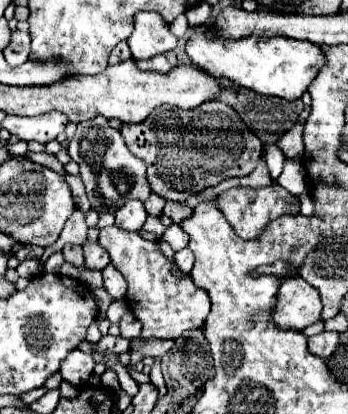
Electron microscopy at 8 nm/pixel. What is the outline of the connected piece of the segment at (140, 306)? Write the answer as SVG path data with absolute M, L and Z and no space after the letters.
M107 226L99 232L99 244L111 256L111 264L125 276L129 282L127 304L135 316L141 316L143 330L141 340L149 338L177 338L185 330L203 328L203 320L209 314L209 296L205 290L199 290L191 276L185 274L183 280L177 280L171 274L171 262L163 256L159 242L141 238L137 232L125 232L115 226Z

